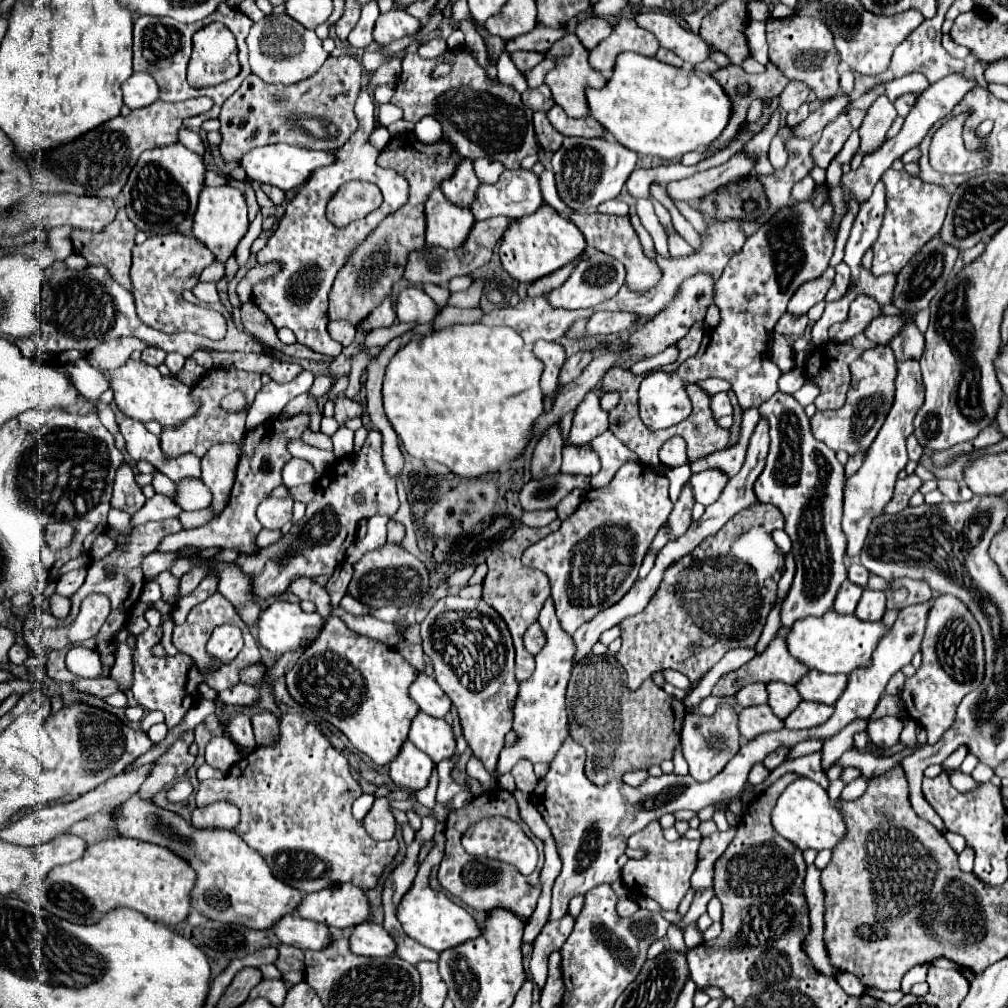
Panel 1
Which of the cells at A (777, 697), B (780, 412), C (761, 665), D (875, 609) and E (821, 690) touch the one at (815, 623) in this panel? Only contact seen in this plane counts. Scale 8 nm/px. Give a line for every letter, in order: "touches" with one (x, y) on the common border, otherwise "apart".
A: apart
B: touches (810, 615)
C: touches (794, 656)
D: touches (865, 620)
E: touches (827, 672)

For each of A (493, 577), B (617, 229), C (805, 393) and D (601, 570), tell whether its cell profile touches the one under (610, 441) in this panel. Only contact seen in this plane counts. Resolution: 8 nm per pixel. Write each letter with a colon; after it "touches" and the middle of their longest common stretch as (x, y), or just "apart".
A: apart
B: apart
C: apart
D: touches (613, 474)

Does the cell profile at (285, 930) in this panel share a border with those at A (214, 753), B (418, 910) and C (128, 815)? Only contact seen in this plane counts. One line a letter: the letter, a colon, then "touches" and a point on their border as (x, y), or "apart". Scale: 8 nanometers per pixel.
A: apart
B: apart
C: touches (280, 918)

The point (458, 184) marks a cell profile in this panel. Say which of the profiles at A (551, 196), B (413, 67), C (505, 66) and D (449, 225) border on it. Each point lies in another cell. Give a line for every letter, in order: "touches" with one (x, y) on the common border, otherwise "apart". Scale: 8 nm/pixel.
A: apart
B: touches (466, 156)
C: apart
D: touches (451, 200)

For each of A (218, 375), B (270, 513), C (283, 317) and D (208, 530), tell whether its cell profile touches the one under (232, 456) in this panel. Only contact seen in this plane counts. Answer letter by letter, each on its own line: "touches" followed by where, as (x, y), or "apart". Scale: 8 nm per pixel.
A: touches (220, 443)
B: apart
C: apart
D: touches (234, 482)

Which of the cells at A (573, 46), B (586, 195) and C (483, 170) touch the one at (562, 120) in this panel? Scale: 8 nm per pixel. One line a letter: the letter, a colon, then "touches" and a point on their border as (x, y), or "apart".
A: touches (568, 114)
B: touches (584, 137)
C: apart

